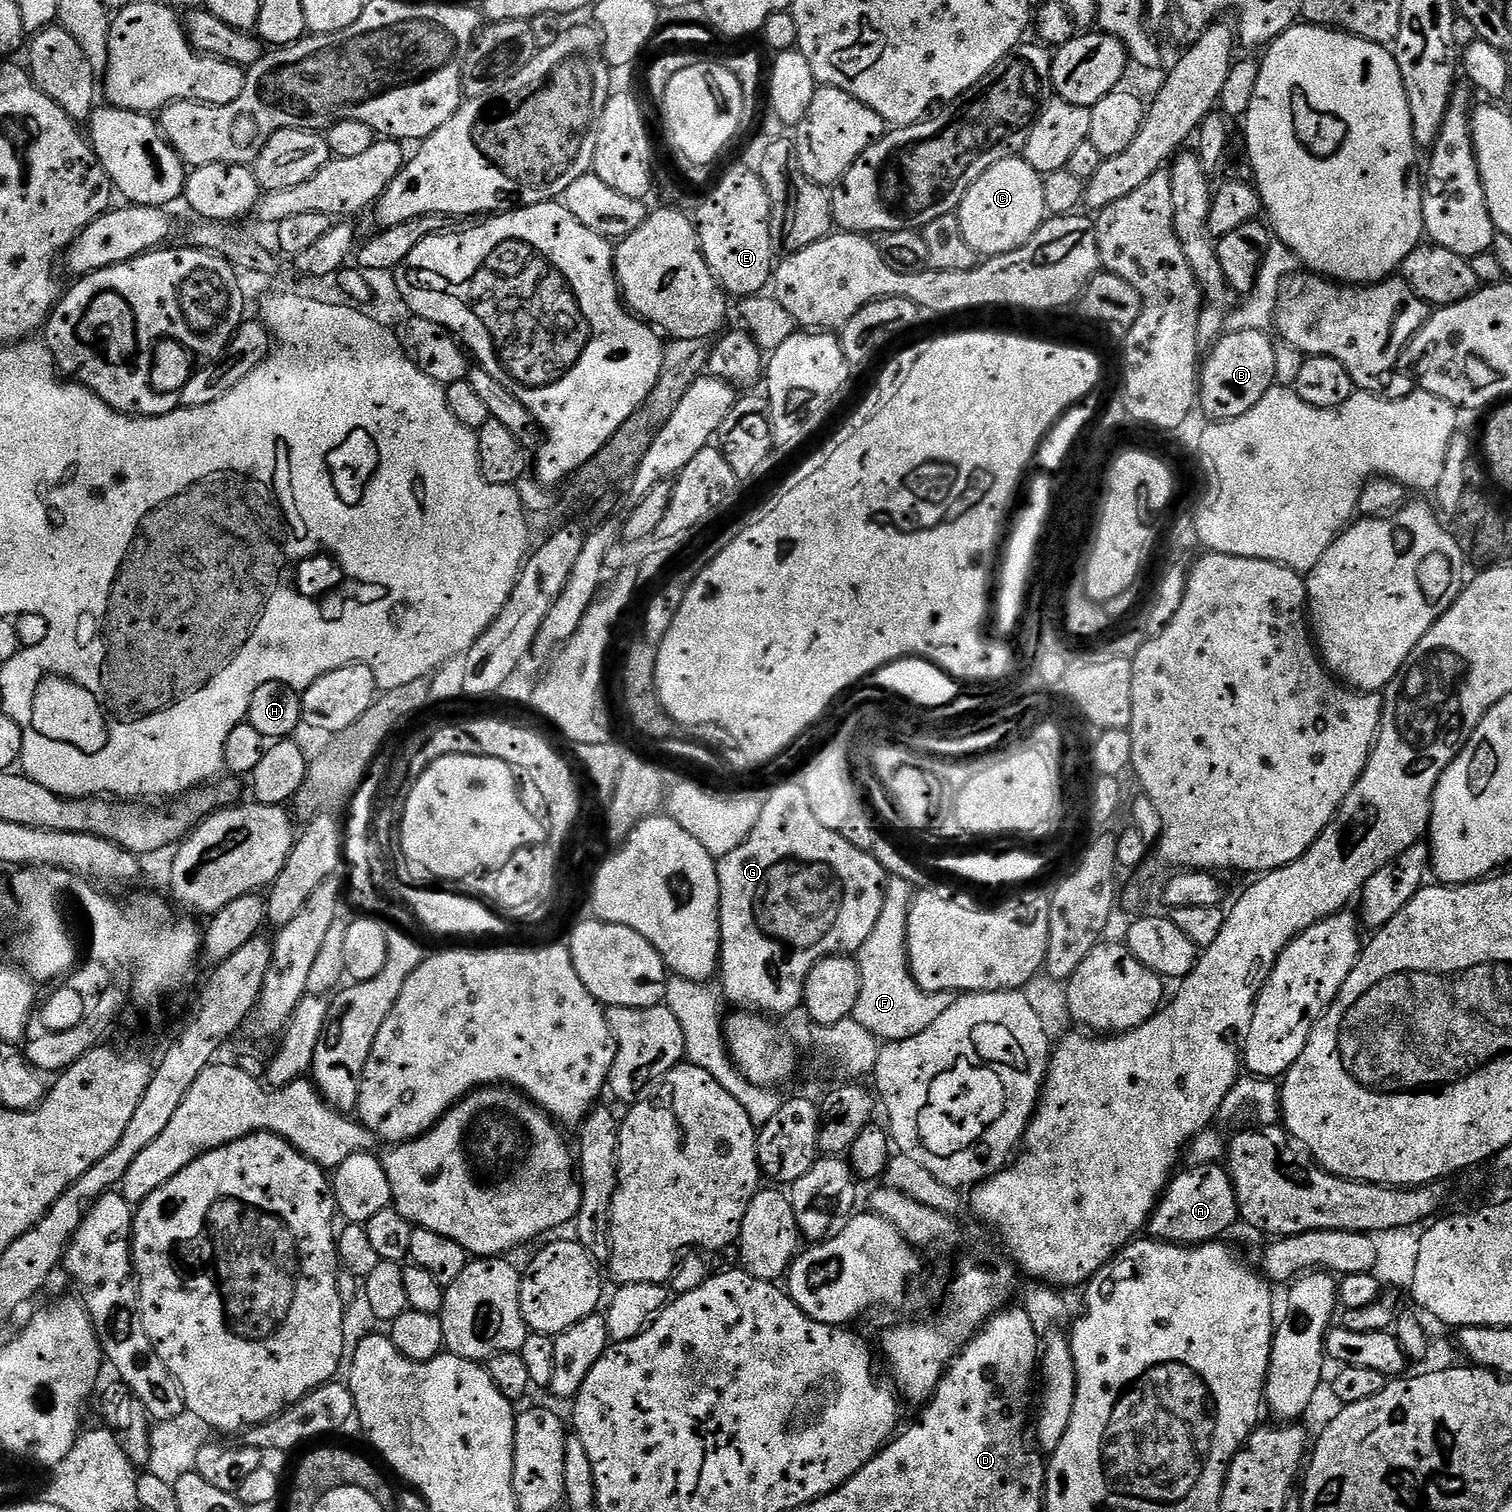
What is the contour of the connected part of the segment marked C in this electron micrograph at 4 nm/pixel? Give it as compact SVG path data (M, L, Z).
M1009 158L990 166L966 190L958 209L962 234L981 257L1001 256L1022 247L1046 219L1044 176L1023 158Z

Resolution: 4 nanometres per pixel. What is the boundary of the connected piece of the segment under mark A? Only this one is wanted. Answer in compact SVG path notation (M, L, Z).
M1207 1164L1197 1168L1185 1167L1184 1172L1177 1171L1169 1180L1167 1188L1164 1189L1164 1195L1160 1197L1156 1208L1146 1225L1147 1231L1155 1239L1162 1240L1170 1244L1186 1244L1195 1246L1216 1242L1221 1239L1220 1236L1232 1223L1237 1223L1240 1215L1240 1207L1236 1201L1236 1191L1232 1185L1232 1178L1228 1174L1227 1167L1220 1164Z

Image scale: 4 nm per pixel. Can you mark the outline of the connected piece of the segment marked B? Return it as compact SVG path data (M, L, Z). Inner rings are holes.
M1258 330L1225 331L1211 345L1198 372L1198 408L1213 421L1229 420L1254 410L1262 394L1276 384L1276 350L1268 332Z

